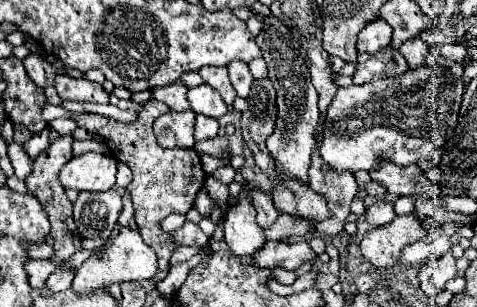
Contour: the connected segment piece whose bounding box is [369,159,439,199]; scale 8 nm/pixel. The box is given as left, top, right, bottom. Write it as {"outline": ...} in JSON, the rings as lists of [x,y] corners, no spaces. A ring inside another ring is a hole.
{"outline":[[[379,159],[379,169],[369,173],[371,179],[387,189],[389,195],[423,195],[429,199],[439,197],[439,189],[419,165],[413,167],[397,167],[393,161]]]}

